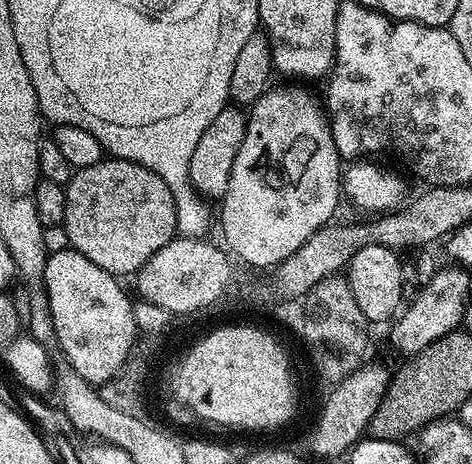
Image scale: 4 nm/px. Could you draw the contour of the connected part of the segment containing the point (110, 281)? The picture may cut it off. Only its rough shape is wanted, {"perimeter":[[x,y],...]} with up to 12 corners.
{"perimeter":[[47,255],[57,347],[94,386],[139,340],[118,277]]}

